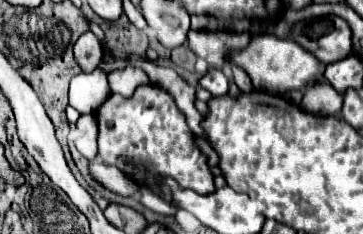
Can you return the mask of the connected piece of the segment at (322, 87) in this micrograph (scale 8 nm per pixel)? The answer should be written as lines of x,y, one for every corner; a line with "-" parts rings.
318,80
312,86
308,84
302,90
302,94
304,94
304,98
300,102
300,108
310,114
328,116
328,114
334,114
342,108
342,94
332,90
332,86
326,80
324,82

